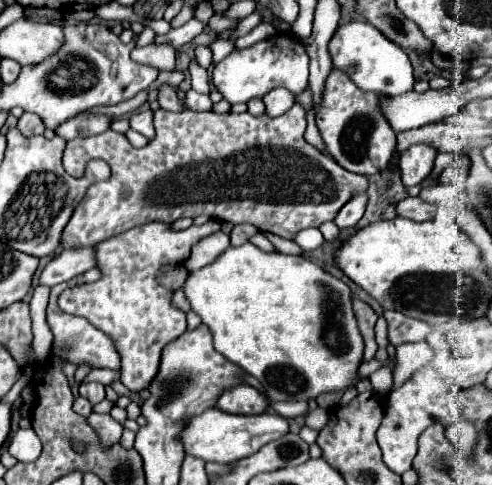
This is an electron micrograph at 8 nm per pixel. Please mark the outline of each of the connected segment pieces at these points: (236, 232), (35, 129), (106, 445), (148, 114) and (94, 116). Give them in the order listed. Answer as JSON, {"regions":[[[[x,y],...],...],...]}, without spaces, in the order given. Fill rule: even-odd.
{"regions":[[[[239,224],[232,229],[232,233],[230,233],[230,239],[232,239],[232,245],[234,247],[238,247],[238,245],[242,245],[242,243],[246,243],[254,233],[256,233],[258,229],[254,227],[254,225],[250,224]]],[[[24,113],[20,119],[18,119],[18,129],[24,133],[24,135],[42,135],[44,133],[44,123],[38,115],[34,113]]],[[[92,413],[92,415],[88,417],[88,423],[90,423],[90,427],[96,431],[102,449],[110,449],[112,445],[116,445],[116,443],[120,441],[122,425],[120,425],[118,421],[114,421],[110,415]]],[[[144,111],[144,113],[134,113],[130,117],[130,127],[142,135],[146,135],[148,139],[154,137],[154,127],[152,127],[152,111]]],[[[78,113],[74,117],[70,117],[68,121],[64,121],[58,129],[56,135],[64,137],[66,141],[76,139],[76,137],[90,137],[90,135],[98,135],[104,133],[108,129],[108,121],[112,121],[110,115],[100,115],[100,113]]]]}

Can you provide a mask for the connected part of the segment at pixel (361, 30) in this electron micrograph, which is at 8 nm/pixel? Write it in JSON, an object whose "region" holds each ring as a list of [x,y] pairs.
{"region":[[[350,21],[348,25],[338,27],[330,41],[332,63],[338,69],[348,71],[352,81],[364,89],[386,95],[400,95],[414,89],[414,69],[404,49],[400,49],[394,41],[388,41],[376,27],[362,21]]]}

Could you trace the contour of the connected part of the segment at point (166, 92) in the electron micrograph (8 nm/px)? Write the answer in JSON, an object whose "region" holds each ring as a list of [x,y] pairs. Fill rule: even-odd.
{"region":[[[162,85],[160,87],[160,91],[158,91],[158,103],[166,111],[176,111],[176,113],[184,111],[184,105],[180,105],[180,99],[178,99],[176,91],[170,85]]]}

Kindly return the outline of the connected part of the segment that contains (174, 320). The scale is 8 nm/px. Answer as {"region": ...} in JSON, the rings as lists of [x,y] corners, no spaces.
{"region":[[[210,219],[208,223],[204,223],[200,227],[192,225],[186,231],[172,231],[170,225],[166,225],[166,223],[148,223],[148,225],[134,227],[134,229],[126,231],[126,233],[120,233],[120,235],[116,235],[116,237],[96,245],[98,269],[102,271],[102,279],[100,281],[76,285],[76,287],[66,289],[66,291],[60,293],[58,307],[64,313],[84,317],[92,325],[102,329],[104,333],[112,335],[112,339],[116,341],[116,347],[120,349],[120,355],[122,355],[122,369],[120,369],[122,379],[120,381],[130,391],[148,389],[148,385],[152,383],[152,377],[156,377],[156,373],[158,373],[162,349],[170,341],[174,341],[174,337],[180,337],[186,331],[186,313],[182,313],[180,309],[172,307],[170,291],[166,291],[158,283],[160,267],[162,265],[170,265],[170,263],[184,263],[190,257],[192,245],[196,245],[200,239],[220,231],[220,227],[222,227],[222,221],[216,221],[216,219]]]}

